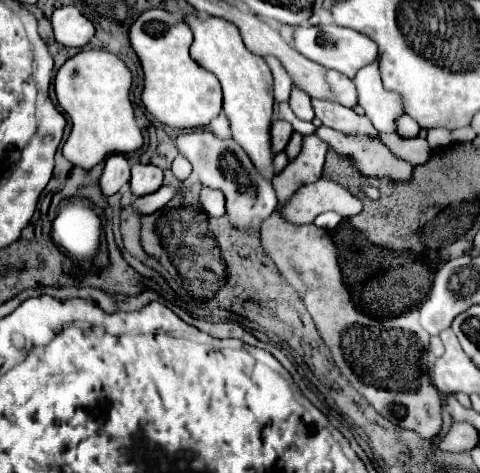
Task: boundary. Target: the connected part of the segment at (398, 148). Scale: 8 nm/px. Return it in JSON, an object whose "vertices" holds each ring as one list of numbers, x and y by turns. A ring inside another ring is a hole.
{"vertices":[[379,133,380,140,386,145,391,152,400,158,406,158,408,162,412,162,414,166,428,162,430,158,430,148,426,138,412,138,412,140,404,140,396,133,385,134]]}

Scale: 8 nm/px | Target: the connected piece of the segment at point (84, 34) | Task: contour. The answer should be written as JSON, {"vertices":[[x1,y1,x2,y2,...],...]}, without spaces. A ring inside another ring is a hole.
{"vertices":[[62,6,52,14,54,36,64,46,86,46,94,34,94,24,80,14,76,6]]}

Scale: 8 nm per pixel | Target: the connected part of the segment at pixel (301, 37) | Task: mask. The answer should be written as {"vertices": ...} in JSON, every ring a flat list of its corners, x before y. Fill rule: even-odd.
{"vertices":[[336,24,330,26,300,26,294,30,294,48,304,54,308,60,318,62,324,68,332,68,336,72,342,72,348,78,356,76,356,70,362,66,374,62,378,58,378,46,368,36,352,30,342,28]]}

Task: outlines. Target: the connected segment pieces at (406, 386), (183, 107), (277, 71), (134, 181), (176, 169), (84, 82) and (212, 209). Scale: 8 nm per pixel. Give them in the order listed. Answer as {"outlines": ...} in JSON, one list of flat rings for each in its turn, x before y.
{"outlines":[[[316,134,304,136,304,146,298,158,272,180,278,206,270,218,262,222,260,236,268,256,276,262,280,274,300,292,308,312,312,314,316,328,334,354,336,366,342,370,342,362,350,368,350,384,368,398,368,402,394,424,418,432,422,438,436,438,442,428,442,394,432,386,428,372,424,370,424,344,420,338,428,338,426,330,418,322,418,310,412,310,394,320,376,320,360,312,348,288,342,282,338,266,338,250,328,230,314,224,294,226,284,220,280,210,296,194,298,188,316,182,322,176,324,156,328,144]],[[146,10,130,28,130,44,144,68,142,102,146,110,170,128,202,128,222,112,218,78,190,58,192,30,168,10]],[[268,56,266,64,270,66,270,70,274,74,274,98,276,98,276,102,288,102,290,88,292,88,290,74,284,70,284,66,278,62,278,58]],[[134,164,132,166,132,178,130,178,130,188,134,196,146,196,156,192,162,186,162,170,156,168,154,164]],[[178,156,178,158,174,160,174,164,172,164,172,172,176,174,176,178,186,180,186,178,190,176,190,172,192,172,192,166,190,166,190,162,188,162,184,156]],[[82,50,62,64,54,88,58,104,72,120,72,132,62,148,66,160,90,170,114,152,128,154,142,148,144,138,134,118,130,86,132,72,116,54,106,50]],[[202,188,200,204,208,216,222,216,224,214,224,194,214,188]]]}

